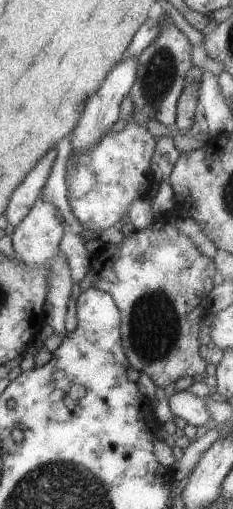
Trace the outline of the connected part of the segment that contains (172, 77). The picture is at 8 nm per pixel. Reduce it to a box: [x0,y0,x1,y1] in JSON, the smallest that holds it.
[129,20,193,127]

